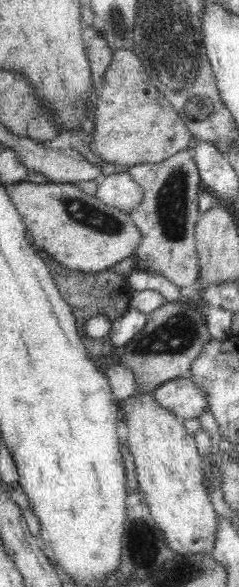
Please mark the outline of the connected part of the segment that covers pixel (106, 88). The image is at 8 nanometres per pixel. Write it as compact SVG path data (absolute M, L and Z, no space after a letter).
M116 49L102 75L103 85L96 93L92 149L100 159L132 167L142 163L160 163L170 155L192 145L193 135L174 111L168 98L152 83L142 60L132 49Z

